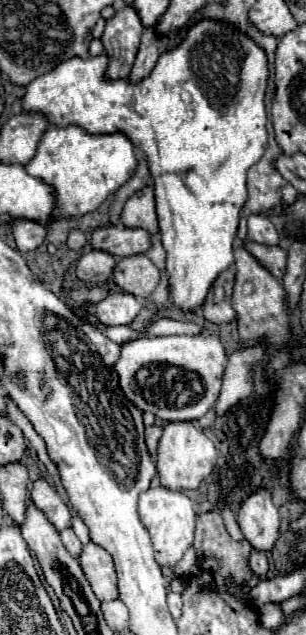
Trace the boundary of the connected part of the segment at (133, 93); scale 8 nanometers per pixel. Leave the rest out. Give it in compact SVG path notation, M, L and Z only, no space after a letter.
M201 19L185 33L175 49L165 51L157 59L151 75L139 83L105 77L107 65L109 57L105 53L89 59L73 57L63 61L53 71L29 83L23 97L23 109L47 113L47 119L53 125L83 125L83 129L95 129L95 133L103 133L103 129L107 129L107 133L111 133L111 129L123 129L123 133L135 141L147 157L155 185L159 233L165 247L165 271L171 299L179 311L193 313L203 307L217 275L235 263L233 243L239 215L247 201L247 171L267 149L267 55L235 25Z

